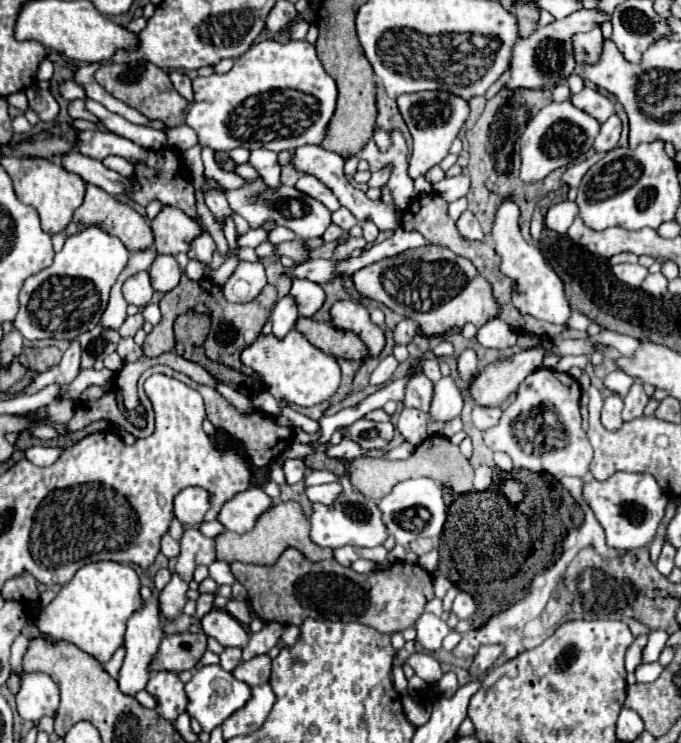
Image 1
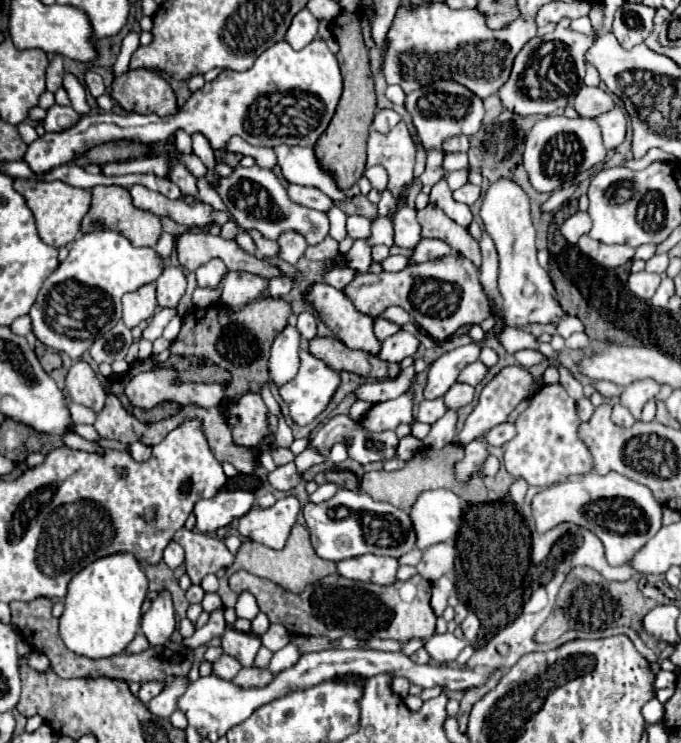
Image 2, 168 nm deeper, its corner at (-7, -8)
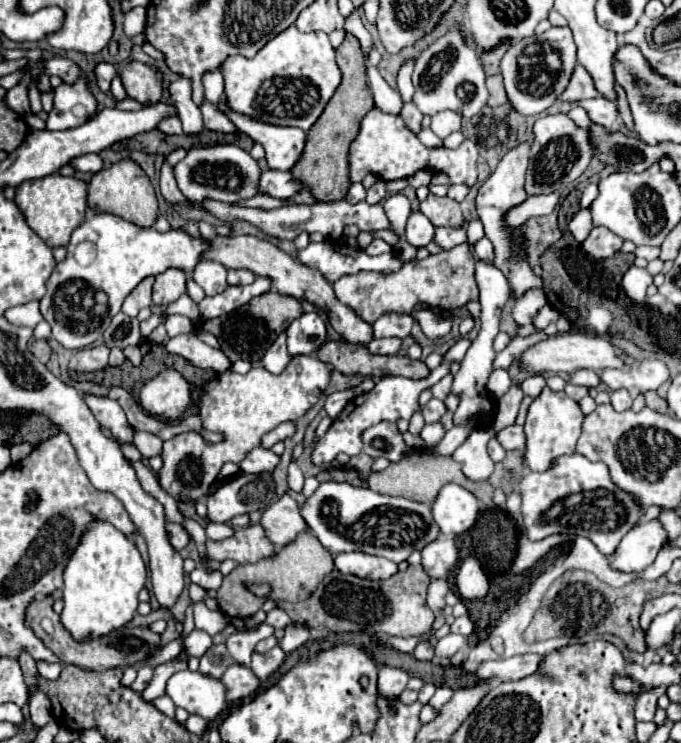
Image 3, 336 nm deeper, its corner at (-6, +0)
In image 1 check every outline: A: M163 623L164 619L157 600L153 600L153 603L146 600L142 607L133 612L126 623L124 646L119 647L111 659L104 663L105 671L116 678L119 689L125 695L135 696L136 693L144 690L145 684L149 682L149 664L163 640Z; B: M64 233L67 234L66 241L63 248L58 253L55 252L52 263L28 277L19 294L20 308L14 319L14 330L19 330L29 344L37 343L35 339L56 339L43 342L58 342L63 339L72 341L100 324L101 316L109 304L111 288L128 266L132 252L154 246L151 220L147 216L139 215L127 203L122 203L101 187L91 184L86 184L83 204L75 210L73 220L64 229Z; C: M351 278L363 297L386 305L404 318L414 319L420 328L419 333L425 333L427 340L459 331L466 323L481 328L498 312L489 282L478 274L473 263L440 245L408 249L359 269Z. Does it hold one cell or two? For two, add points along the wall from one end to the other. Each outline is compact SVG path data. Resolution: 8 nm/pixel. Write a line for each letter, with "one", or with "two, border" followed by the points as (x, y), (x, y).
A: two, border (124, 645), (125, 653), (116, 678)
B: two, border (67, 236), (94, 224), (116, 236), (131, 252)
C: one

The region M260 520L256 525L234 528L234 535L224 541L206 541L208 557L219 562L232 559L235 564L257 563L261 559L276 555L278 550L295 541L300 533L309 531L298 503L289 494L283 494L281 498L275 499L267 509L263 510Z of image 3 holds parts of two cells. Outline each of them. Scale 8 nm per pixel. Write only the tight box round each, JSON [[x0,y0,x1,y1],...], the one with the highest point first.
[[260,494,309,551],[206,523,276,564]]

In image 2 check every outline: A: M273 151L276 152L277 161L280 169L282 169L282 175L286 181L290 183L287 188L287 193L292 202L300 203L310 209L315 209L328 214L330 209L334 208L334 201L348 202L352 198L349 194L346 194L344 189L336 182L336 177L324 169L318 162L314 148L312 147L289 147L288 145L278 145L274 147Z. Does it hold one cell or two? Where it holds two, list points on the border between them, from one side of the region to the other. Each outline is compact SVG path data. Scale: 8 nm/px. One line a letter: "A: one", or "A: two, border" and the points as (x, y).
A: two, border (290, 184), (315, 186), (333, 201)

